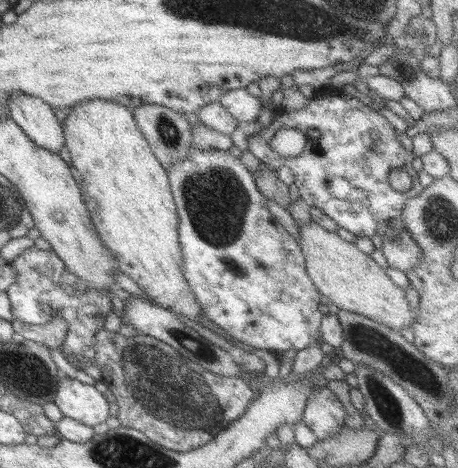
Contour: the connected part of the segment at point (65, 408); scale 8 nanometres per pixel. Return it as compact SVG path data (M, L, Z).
M60 378L52 403L64 417L88 427L106 421L109 416L108 403L103 395L93 385L84 385L75 379Z

